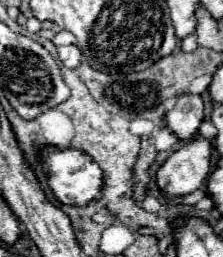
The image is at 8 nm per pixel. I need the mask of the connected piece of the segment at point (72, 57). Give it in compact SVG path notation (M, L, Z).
M68 45L68 47L58 47L58 57L62 61L64 67L78 67L82 63L82 53L76 45Z

